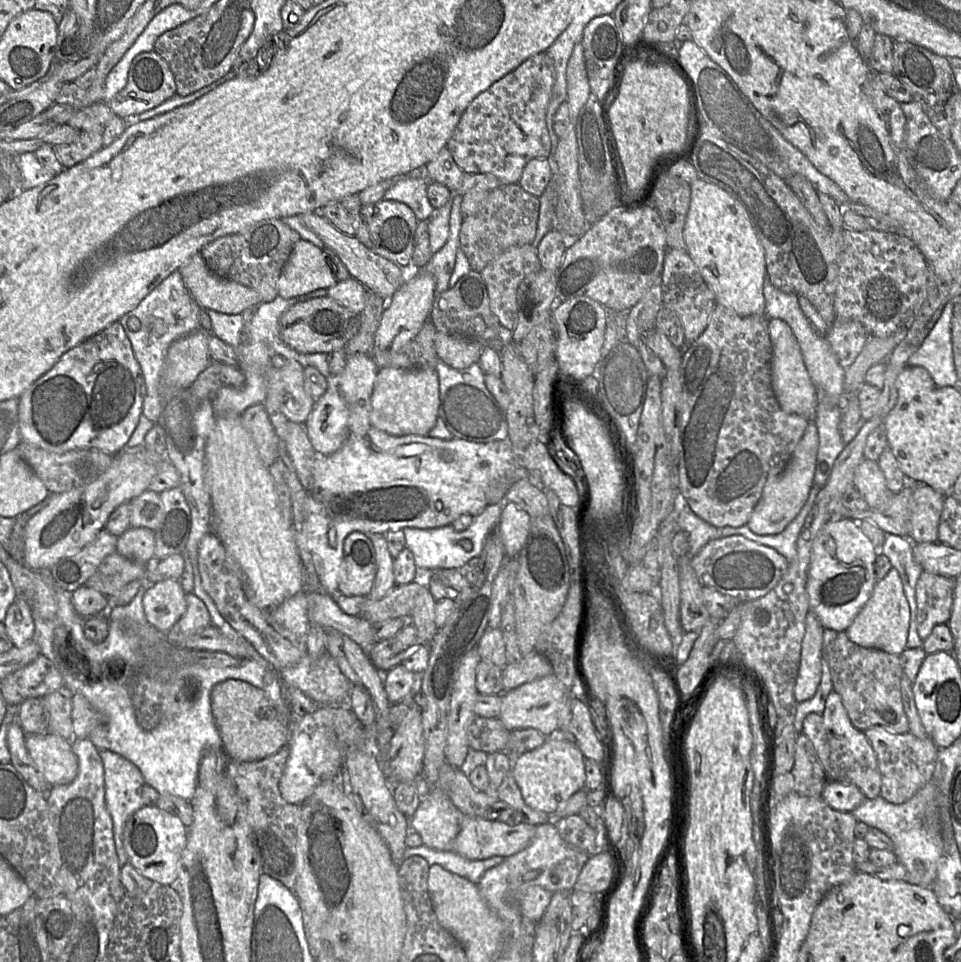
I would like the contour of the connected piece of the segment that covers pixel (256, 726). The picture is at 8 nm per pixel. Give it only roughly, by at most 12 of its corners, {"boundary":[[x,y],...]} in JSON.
{"boundary":[[238,679],[213,687],[223,750],[253,762],[288,743],[295,719]]}

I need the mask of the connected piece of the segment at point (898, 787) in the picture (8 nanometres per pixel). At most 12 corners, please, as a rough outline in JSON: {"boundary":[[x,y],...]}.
{"boundary":[[880,725],[863,731],[881,774],[880,796],[902,804],[934,773],[929,737]]}

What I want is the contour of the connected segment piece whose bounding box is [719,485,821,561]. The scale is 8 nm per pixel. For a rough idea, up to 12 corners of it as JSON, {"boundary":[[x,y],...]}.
{"boundary":[[812,485],[795,519],[779,534],[757,535],[747,525],[721,527],[722,537],[742,535],[775,549],[789,561],[820,487]]}

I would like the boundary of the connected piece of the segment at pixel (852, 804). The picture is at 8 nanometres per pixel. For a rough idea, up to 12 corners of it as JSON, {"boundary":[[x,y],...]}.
{"boundary":[[827,781],[821,797],[830,807],[852,812],[866,800],[857,786]]}

